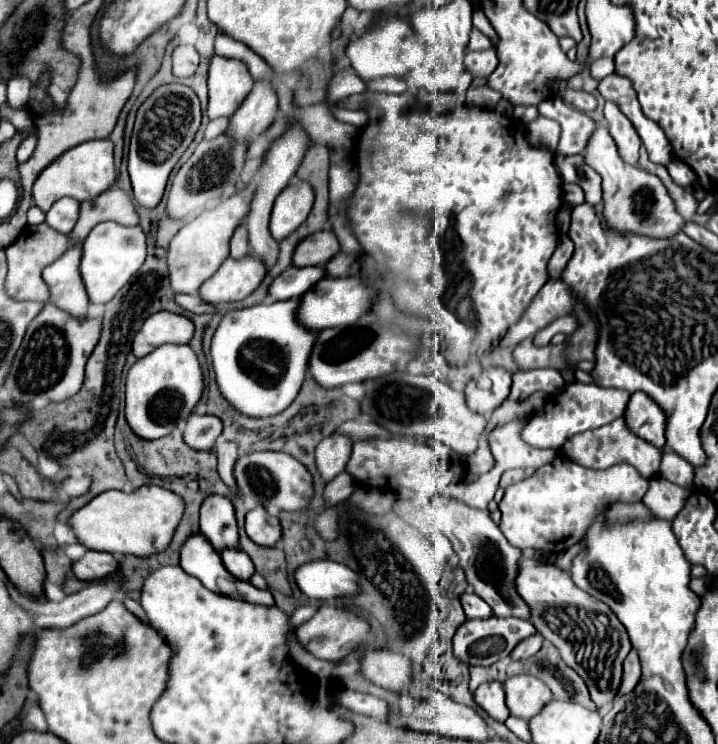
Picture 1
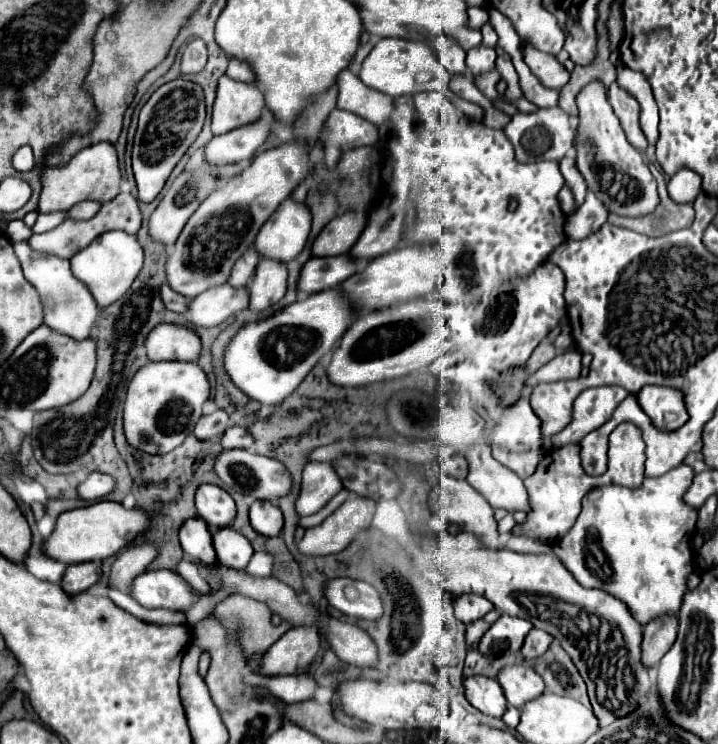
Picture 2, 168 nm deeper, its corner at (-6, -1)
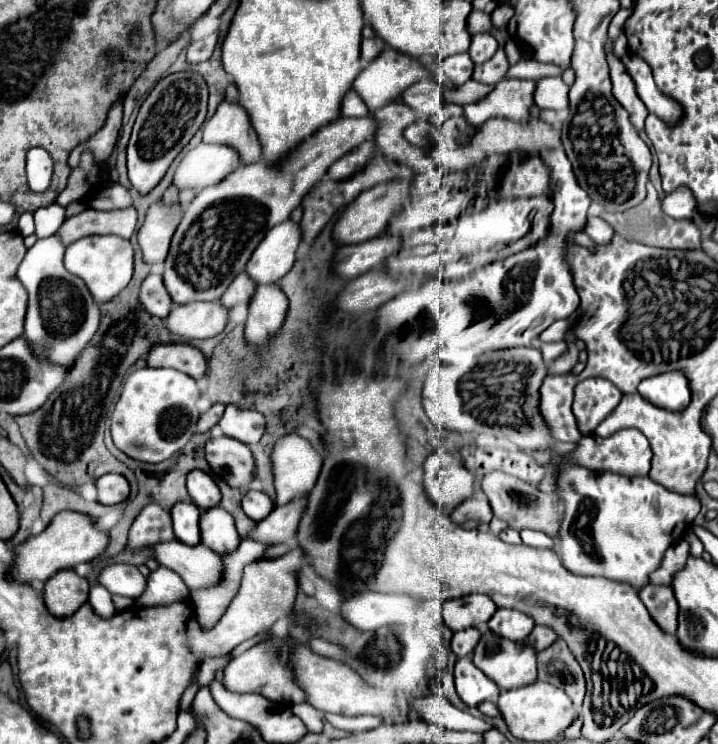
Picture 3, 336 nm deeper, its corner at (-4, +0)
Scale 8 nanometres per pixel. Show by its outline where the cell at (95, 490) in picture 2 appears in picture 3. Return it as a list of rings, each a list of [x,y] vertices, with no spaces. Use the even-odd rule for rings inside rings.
[[[103,475],[95,481],[97,487],[97,501],[103,505],[115,505],[127,499],[129,495],[129,483],[121,475]]]

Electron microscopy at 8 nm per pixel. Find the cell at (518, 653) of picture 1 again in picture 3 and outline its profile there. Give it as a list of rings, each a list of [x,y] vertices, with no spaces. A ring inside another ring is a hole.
[[[535,625],[531,635],[527,637],[527,643],[535,649],[535,651],[541,651],[545,647],[549,647],[553,641],[557,639],[557,633],[553,633],[553,629],[549,627],[541,627],[541,625]]]

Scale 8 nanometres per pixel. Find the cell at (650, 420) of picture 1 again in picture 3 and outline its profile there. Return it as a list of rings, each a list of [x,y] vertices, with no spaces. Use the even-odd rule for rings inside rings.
[[[665,373],[653,379],[645,379],[639,385],[639,393],[655,407],[667,411],[683,411],[691,401],[687,379],[681,373]]]

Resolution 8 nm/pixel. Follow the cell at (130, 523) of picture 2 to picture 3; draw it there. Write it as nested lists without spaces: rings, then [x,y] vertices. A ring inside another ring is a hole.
[[[61,511],[53,517],[53,521],[47,525],[47,529],[31,539],[27,539],[23,545],[15,549],[15,567],[13,567],[13,577],[25,583],[33,581],[47,581],[51,575],[55,575],[61,569],[77,567],[79,563],[89,563],[95,557],[99,557],[111,537],[107,531],[99,531],[95,525],[95,519],[85,513],[77,511]]]

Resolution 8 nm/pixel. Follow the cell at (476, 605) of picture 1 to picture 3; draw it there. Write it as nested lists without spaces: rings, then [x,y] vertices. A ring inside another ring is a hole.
[[[481,593],[465,595],[459,599],[451,599],[443,603],[443,619],[451,631],[477,627],[485,629],[489,617],[497,611],[497,605]]]

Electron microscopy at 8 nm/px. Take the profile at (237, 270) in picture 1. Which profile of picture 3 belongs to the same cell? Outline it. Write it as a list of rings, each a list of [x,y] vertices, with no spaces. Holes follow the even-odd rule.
[[[193,301],[175,305],[165,319],[171,333],[185,339],[207,339],[219,335],[227,325],[227,307],[219,301]]]

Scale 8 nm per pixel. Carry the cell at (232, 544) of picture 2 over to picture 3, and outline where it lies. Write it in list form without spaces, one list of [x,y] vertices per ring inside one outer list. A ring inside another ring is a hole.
[[[221,507],[203,513],[199,519],[199,527],[201,527],[201,543],[219,555],[233,553],[241,543],[233,517]]]

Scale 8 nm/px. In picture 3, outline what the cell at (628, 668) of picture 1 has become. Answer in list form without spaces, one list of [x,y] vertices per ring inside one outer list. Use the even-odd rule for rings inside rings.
[[[649,583],[649,585],[645,585],[645,589],[639,591],[639,597],[645,603],[651,619],[661,627],[661,631],[675,635],[675,631],[677,631],[677,601],[673,597],[673,589]]]

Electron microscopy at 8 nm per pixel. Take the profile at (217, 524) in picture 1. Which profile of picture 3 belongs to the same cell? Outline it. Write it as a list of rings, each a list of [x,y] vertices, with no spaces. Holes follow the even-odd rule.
[[[191,471],[187,477],[187,489],[193,503],[201,509],[201,513],[217,507],[221,503],[221,491],[215,481],[203,471]]]

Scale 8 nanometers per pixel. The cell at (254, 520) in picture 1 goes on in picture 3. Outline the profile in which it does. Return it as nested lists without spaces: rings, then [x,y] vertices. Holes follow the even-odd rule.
[[[247,491],[243,495],[241,505],[243,505],[243,511],[247,513],[247,517],[253,519],[255,523],[263,521],[273,511],[271,499],[265,493],[261,493],[261,491]]]

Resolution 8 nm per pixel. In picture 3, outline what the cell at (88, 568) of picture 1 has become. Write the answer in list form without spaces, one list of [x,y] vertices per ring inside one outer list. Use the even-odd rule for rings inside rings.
[[[75,569],[57,571],[51,579],[47,579],[43,597],[47,609],[55,617],[69,617],[73,615],[81,603],[87,601],[89,595],[89,581],[79,577]]]

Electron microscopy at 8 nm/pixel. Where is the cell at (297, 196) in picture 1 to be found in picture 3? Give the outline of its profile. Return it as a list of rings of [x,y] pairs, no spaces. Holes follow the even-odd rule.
[[[291,219],[275,225],[253,251],[245,271],[255,283],[279,281],[295,263],[297,247],[301,243],[301,227]]]

